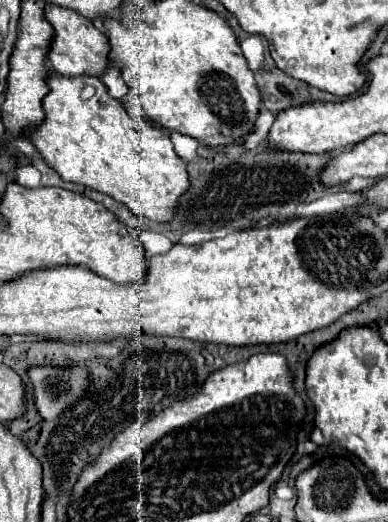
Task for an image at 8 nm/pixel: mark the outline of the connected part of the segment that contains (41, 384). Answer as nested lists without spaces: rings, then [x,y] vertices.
[[[32,367],[28,377],[36,391],[36,407],[44,419],[58,417],[66,407],[78,403],[88,389],[88,371],[84,367]]]

